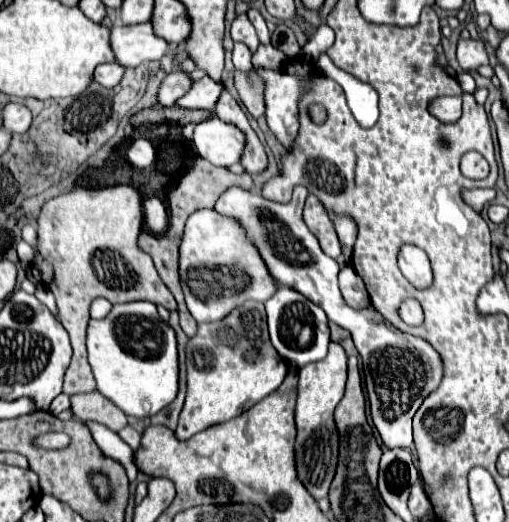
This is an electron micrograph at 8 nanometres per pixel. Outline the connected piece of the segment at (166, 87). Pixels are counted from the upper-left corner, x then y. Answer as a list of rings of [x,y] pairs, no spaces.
[[[175,71],[175,73],[167,75],[165,81],[161,83],[157,99],[163,107],[175,105],[177,99],[181,99],[185,93],[191,91],[191,87],[193,87],[193,79],[185,71]]]

